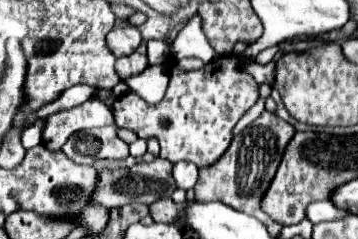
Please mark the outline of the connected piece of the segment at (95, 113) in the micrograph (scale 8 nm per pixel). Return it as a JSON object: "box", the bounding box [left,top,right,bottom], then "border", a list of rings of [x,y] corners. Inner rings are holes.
{"box":[41,98,113,150],"border":[[[91,98],[81,106],[47,116],[41,134],[41,144],[47,150],[61,150],[61,146],[67,142],[67,138],[73,132],[85,128],[109,126],[111,122],[113,122],[113,114],[109,112],[109,108],[99,98]]]}

